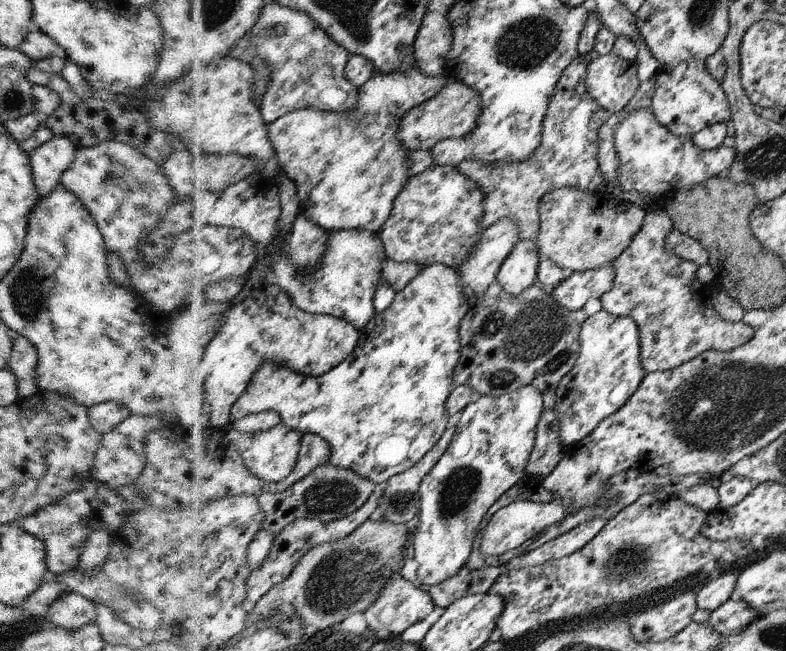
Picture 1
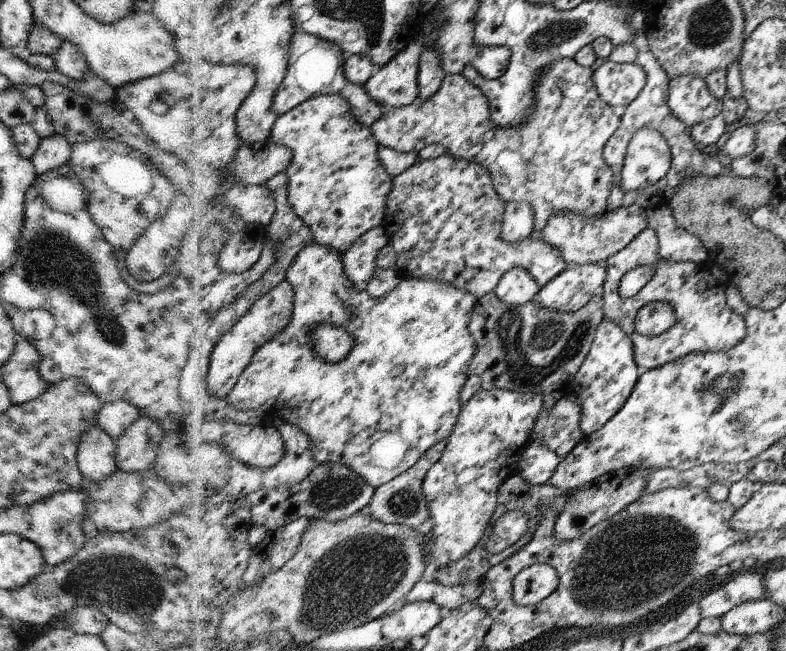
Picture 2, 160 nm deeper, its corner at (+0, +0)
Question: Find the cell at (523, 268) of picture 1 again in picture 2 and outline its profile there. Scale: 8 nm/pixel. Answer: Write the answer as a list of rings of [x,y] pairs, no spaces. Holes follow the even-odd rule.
[[[512,268],[494,292],[506,304],[521,306],[535,299],[539,290],[538,282],[527,269]]]

